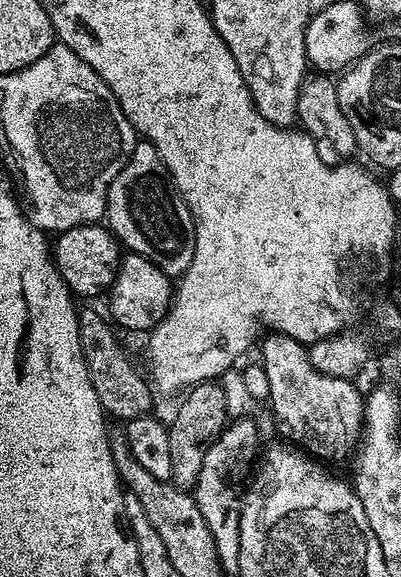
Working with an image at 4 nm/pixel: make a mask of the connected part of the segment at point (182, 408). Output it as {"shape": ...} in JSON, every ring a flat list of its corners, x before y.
{"shape":[[218,382,195,383,182,398,182,405,179,406,174,421,169,421,168,424,170,429,168,447,172,458,172,474,169,483,176,488,190,490,198,481,200,466,204,466,204,454,208,454,211,444,217,440,228,423,228,413,224,390]]}

